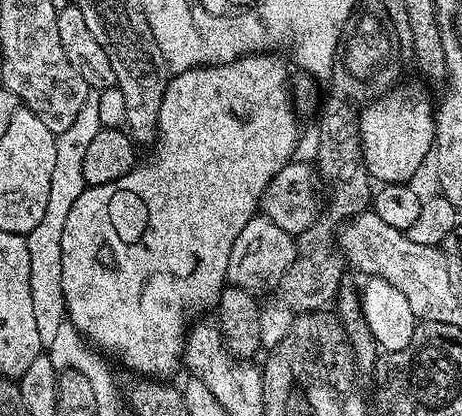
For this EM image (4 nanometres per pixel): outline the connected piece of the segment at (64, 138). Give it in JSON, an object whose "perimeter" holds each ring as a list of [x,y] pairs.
{"perimeter":[[[88,89],[86,103],[74,124],[66,131],[57,134],[53,178],[50,179],[49,202],[46,212],[34,230],[25,234],[27,251],[30,258],[30,291],[33,300],[33,314],[37,321],[39,341],[43,346],[52,344],[57,330],[67,318],[65,293],[62,291],[62,230],[66,227],[66,218],[74,207],[74,202],[87,188],[83,174],[83,160],[91,140],[103,128],[99,118],[100,90]]]}

